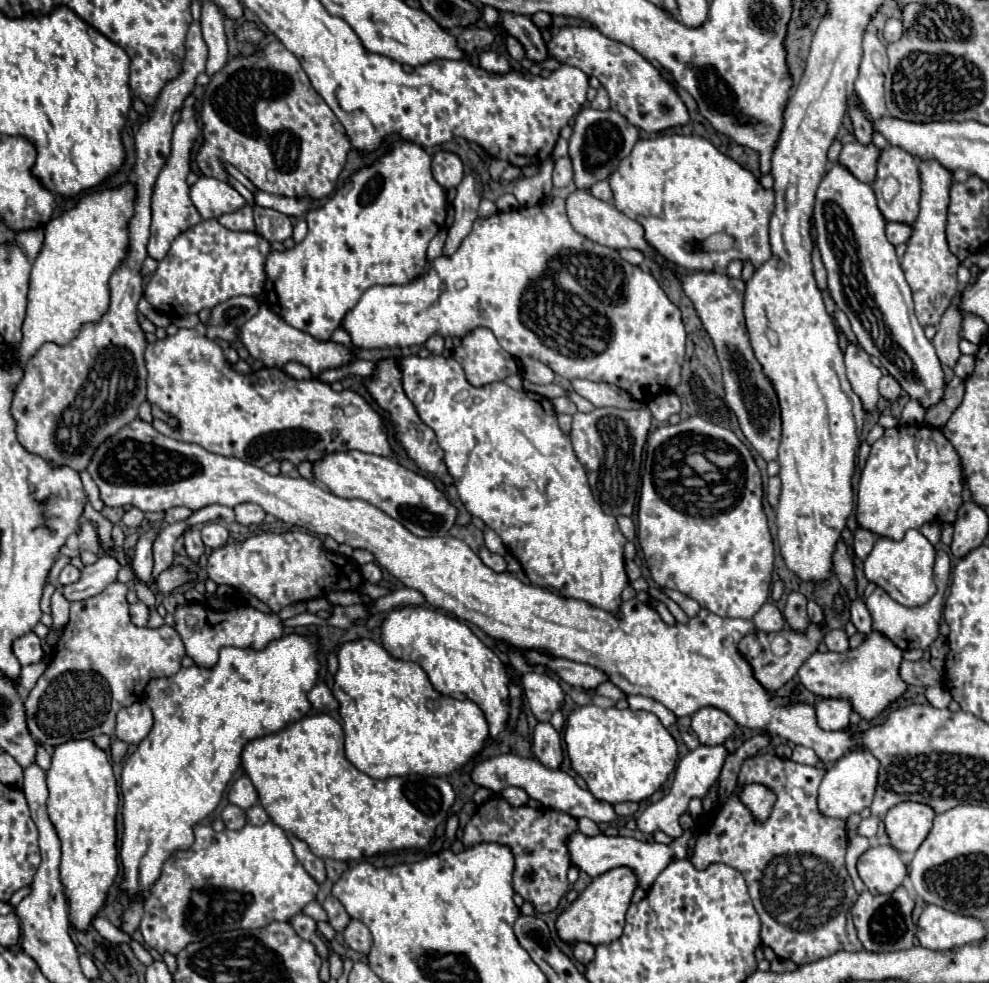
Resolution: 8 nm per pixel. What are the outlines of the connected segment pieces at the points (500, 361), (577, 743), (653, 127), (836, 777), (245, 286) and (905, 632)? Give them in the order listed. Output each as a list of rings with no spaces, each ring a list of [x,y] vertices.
[[[478,326],[466,334],[452,358],[462,364],[466,380],[472,386],[484,386],[496,380],[504,380],[510,374],[518,374],[518,362],[498,344],[492,330]]]
[[[596,704],[580,706],[568,716],[564,740],[576,774],[586,780],[596,800],[610,804],[650,798],[666,782],[678,758],[676,740],[662,726],[658,716],[630,708],[602,710]]]
[[[566,26],[560,28],[560,34],[554,34],[548,42],[548,52],[560,64],[580,68],[586,74],[592,74],[608,90],[610,108],[626,116],[634,126],[646,134],[664,132],[674,126],[686,126],[690,122],[688,110],[670,82],[666,82],[656,66],[652,66],[644,56],[640,56],[630,46],[610,40],[600,34],[596,28],[588,26]]]
[[[854,750],[840,760],[832,764],[832,768],[826,770],[826,776],[822,778],[820,790],[818,790],[818,806],[820,814],[828,818],[842,818],[846,820],[850,814],[858,814],[864,808],[872,804],[874,790],[876,790],[876,780],[878,780],[878,766],[880,762],[870,754],[870,752],[860,752]]]
[[[216,218],[202,220],[172,242],[166,258],[152,274],[144,296],[156,310],[170,318],[198,314],[234,296],[256,296],[264,286],[264,258],[270,250],[270,242],[258,232],[234,232],[220,226]]]
[[[938,550],[936,552],[936,564],[934,564],[934,582],[938,586],[938,592],[922,606],[908,608],[890,598],[882,588],[876,588],[868,598],[866,598],[866,608],[872,616],[874,630],[884,634],[888,640],[892,640],[900,650],[912,650],[912,648],[922,648],[926,650],[936,638],[938,638],[938,626],[942,620],[942,606],[944,606],[944,592],[948,586],[950,578],[950,558],[946,552]]]

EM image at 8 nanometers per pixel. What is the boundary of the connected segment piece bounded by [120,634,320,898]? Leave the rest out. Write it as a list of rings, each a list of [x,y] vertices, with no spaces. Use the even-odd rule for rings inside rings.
[[[288,634],[282,636],[278,640],[272,640],[264,650],[252,650],[252,648],[222,648],[220,650],[220,660],[214,668],[202,668],[202,666],[190,666],[190,668],[180,668],[174,676],[168,678],[154,678],[152,682],[148,682],[146,690],[144,690],[144,700],[146,704],[152,708],[154,712],[154,728],[152,732],[138,744],[138,750],[124,762],[122,768],[122,780],[120,780],[120,788],[122,788],[122,816],[124,816],[124,836],[122,836],[122,850],[120,850],[120,858],[124,864],[124,880],[122,880],[122,890],[130,896],[136,898],[136,894],[140,894],[142,898],[148,898],[148,890],[152,886],[152,882],[158,880],[160,872],[162,872],[162,864],[166,862],[166,858],[174,852],[174,850],[184,850],[190,848],[194,842],[194,832],[192,826],[198,824],[202,818],[206,818],[220,802],[222,792],[226,790],[232,774],[236,772],[236,768],[240,766],[240,752],[242,748],[260,736],[266,734],[274,734],[282,728],[286,728],[290,722],[304,718],[310,712],[310,702],[308,702],[308,690],[312,690],[312,686],[318,680],[318,672],[320,672],[320,662],[318,662],[318,648],[320,648],[320,640],[314,634]]]

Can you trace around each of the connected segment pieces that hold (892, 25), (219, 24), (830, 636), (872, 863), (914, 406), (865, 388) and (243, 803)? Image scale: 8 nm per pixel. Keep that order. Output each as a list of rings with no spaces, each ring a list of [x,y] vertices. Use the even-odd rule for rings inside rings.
[[[890,18],[884,26],[884,40],[886,42],[896,42],[902,36],[902,32],[904,32],[902,22],[898,18]]]
[[[214,2],[202,4],[202,34],[208,44],[210,56],[206,62],[206,74],[214,76],[222,70],[228,58],[228,46],[226,46],[226,34],[224,34],[224,18],[220,8]]]
[[[830,630],[824,638],[828,650],[832,652],[844,652],[848,650],[848,636],[844,634],[844,630]]]
[[[892,846],[868,848],[858,858],[858,876],[872,894],[890,894],[894,892],[906,876],[906,864],[900,858],[900,852]]]
[[[908,400],[908,404],[904,406],[902,410],[902,416],[900,416],[900,424],[922,424],[924,422],[924,406],[920,406],[920,402],[916,400]]]
[[[848,344],[844,360],[846,360],[848,380],[854,392],[860,396],[862,406],[866,410],[872,410],[880,398],[878,394],[878,380],[882,378],[880,368],[876,368],[870,362],[870,356],[860,346],[852,346],[852,344]]]
[[[240,776],[228,790],[228,802],[234,806],[240,806],[242,810],[248,810],[258,802],[258,794],[250,782],[248,776]]]

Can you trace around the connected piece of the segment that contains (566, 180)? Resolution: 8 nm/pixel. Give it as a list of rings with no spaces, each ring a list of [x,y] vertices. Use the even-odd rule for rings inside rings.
[[[558,158],[556,160],[552,178],[554,178],[554,188],[556,190],[570,188],[570,184],[572,184],[572,162],[570,162],[570,158]]]

